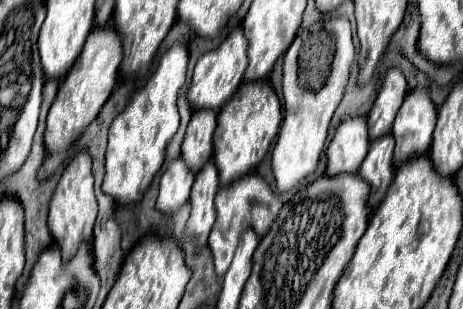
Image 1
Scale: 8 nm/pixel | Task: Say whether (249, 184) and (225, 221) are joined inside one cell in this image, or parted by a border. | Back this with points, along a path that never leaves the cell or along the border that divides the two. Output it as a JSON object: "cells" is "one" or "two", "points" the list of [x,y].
{"cells":"one","points":[[229,210]]}

